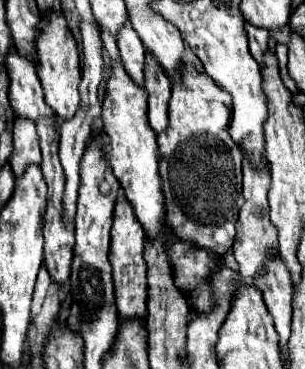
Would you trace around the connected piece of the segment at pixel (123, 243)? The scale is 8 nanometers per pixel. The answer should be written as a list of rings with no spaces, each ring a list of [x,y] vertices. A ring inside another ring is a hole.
[[[119,199],[115,203],[113,227],[111,227],[111,265],[113,265],[113,281],[115,281],[115,301],[119,309],[119,319],[129,321],[133,317],[145,317],[145,299],[147,299],[147,267],[143,261],[143,245],[145,231],[133,213],[133,205],[127,199]]]

